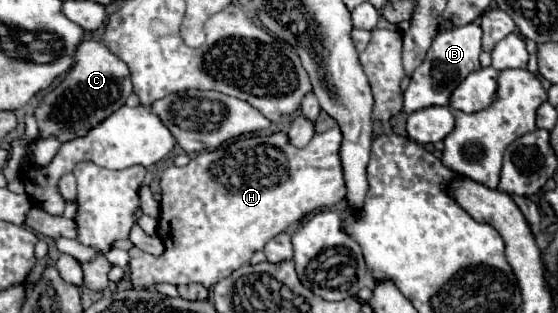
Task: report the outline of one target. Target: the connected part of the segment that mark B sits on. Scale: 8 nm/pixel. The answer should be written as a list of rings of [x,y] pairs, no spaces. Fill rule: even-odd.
[[[471,22],[467,26],[453,28],[451,32],[439,34],[433,40],[433,44],[431,44],[425,60],[421,62],[421,66],[411,76],[409,88],[403,94],[403,112],[411,114],[411,112],[417,112],[417,110],[423,110],[423,108],[429,108],[429,106],[447,106],[449,94],[453,92],[453,88],[467,74],[481,68],[481,64],[479,64],[481,36],[483,36],[483,30],[475,22]]]

